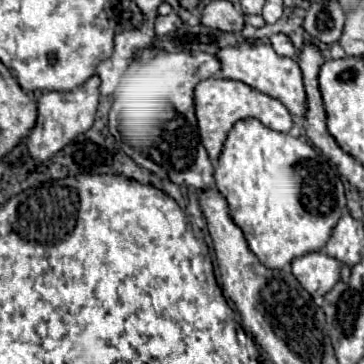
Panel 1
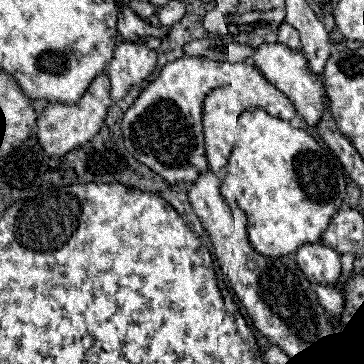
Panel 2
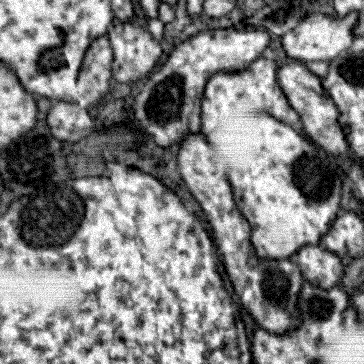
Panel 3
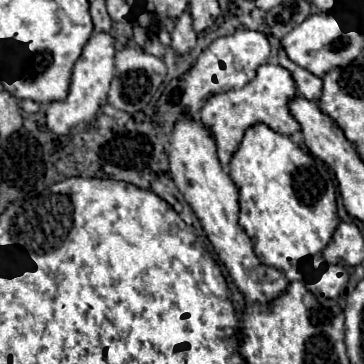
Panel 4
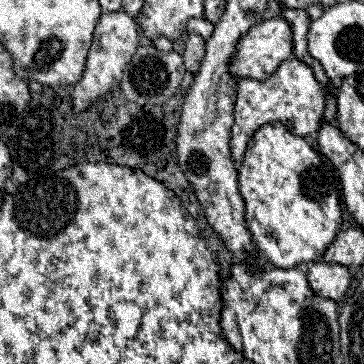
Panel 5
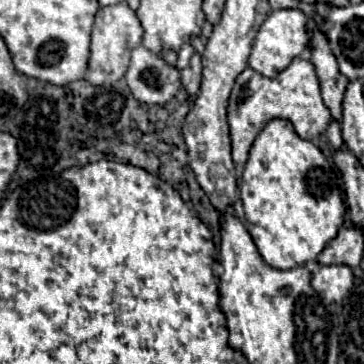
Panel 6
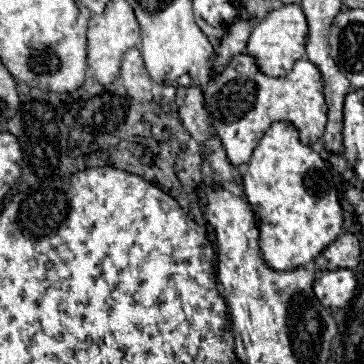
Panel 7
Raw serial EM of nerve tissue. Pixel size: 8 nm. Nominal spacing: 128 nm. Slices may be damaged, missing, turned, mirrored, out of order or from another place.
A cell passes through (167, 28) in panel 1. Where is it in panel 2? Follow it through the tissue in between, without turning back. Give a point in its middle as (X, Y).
(131, 28)

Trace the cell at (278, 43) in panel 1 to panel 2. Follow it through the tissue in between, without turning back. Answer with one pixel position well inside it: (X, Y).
(288, 36)

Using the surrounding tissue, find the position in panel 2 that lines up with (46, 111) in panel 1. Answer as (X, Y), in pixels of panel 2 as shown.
(47, 121)

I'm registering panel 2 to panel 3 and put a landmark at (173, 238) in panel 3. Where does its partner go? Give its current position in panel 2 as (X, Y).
(178, 257)

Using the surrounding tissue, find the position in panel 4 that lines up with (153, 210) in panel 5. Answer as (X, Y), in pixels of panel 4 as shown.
(148, 219)

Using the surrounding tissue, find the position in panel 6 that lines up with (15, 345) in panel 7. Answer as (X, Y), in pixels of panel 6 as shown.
(16, 335)

